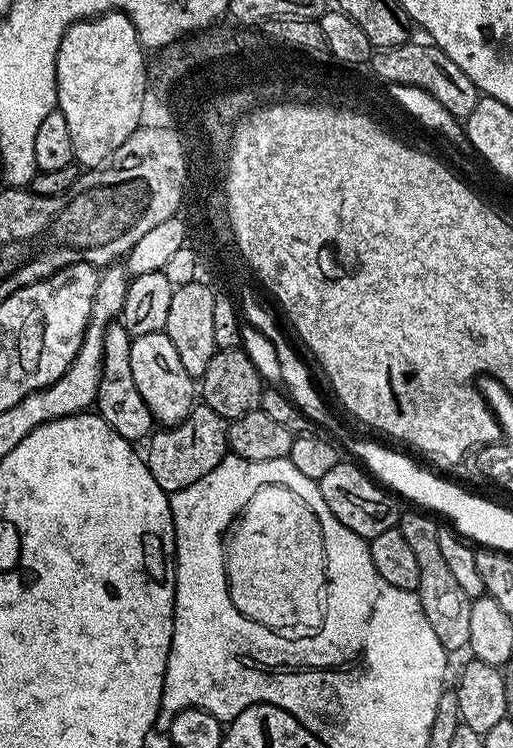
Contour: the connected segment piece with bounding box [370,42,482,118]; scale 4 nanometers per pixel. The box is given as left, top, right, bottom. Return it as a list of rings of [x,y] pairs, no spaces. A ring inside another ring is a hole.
[[[409,42],[393,48],[381,48],[373,51],[370,61],[370,69],[382,80],[385,85],[401,84],[402,86],[414,86],[424,90],[432,99],[437,99],[457,118],[467,118],[474,110],[474,106],[480,101],[482,93],[466,78],[466,74],[455,62],[450,62],[441,48],[437,48],[431,42],[415,44]]]

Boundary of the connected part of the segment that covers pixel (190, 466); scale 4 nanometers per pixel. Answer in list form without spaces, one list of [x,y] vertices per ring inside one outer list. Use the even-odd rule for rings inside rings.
[[[200,402],[181,424],[153,431],[147,444],[146,459],[150,474],[154,474],[154,482],[158,482],[164,492],[171,494],[186,490],[186,486],[198,482],[198,478],[206,478],[206,474],[210,474],[210,470],[214,470],[214,466],[218,466],[218,462],[229,455],[228,424],[221,416],[214,414],[214,410]]]

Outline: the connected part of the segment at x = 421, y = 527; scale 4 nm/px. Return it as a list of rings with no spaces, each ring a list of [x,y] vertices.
[[[424,510],[401,511],[398,527],[402,538],[412,547],[414,558],[418,561],[418,586],[416,595],[420,597],[420,605],[426,614],[426,622],[430,622],[430,630],[442,642],[445,652],[455,654],[459,648],[468,648],[470,642],[470,606],[473,600],[468,597],[462,586],[453,577],[448,563],[444,560],[442,549],[438,542],[441,530],[439,523],[435,524],[433,517]]]

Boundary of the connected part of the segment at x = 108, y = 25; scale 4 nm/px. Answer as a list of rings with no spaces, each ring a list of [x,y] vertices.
[[[104,12],[100,16],[93,16],[87,20],[77,20],[64,32],[62,42],[56,45],[56,103],[59,112],[66,114],[66,123],[70,129],[70,142],[74,142],[74,160],[81,169],[91,170],[107,164],[118,150],[118,146],[122,146],[122,142],[126,142],[126,138],[130,138],[130,134],[134,134],[140,127],[143,94],[147,90],[147,70],[146,49],[140,43],[138,34],[134,30],[134,22],[130,22],[125,12]]]

